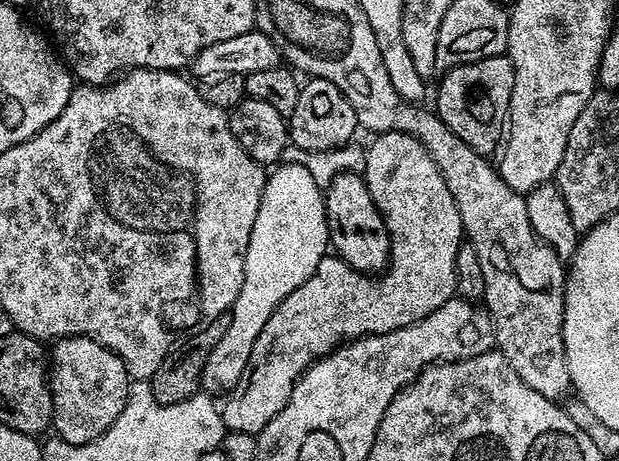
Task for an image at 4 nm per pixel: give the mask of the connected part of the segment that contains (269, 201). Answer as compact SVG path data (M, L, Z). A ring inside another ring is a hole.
M283 161L281 164L275 165L269 171L266 187L262 193L260 200L260 208L256 212L256 224L252 224L252 236L248 236L248 252L244 256L244 284L240 288L240 296L232 307L232 313L229 315L230 323L228 324L228 332L224 332L224 336L220 336L220 344L216 344L216 348L212 348L212 356L208 356L208 364L204 364L204 372L202 373L201 389L211 396L218 396L218 393L229 392L234 389L235 384L240 380L240 376L244 372L244 368L248 368L248 356L252 356L252 344L256 344L256 336L260 336L260 332L264 329L264 324L268 324L268 316L272 316L272 312L276 312L276 308L289 294L296 288L300 288L300 284L304 284L304 280L308 280L308 276L312 276L312 272L316 272L316 268L320 264L320 260L327 257L328 247L330 246L330 233L328 232L328 224L326 223L326 200L324 197L323 187L318 187L318 182L314 179L314 174L306 166L301 166L298 162Z

